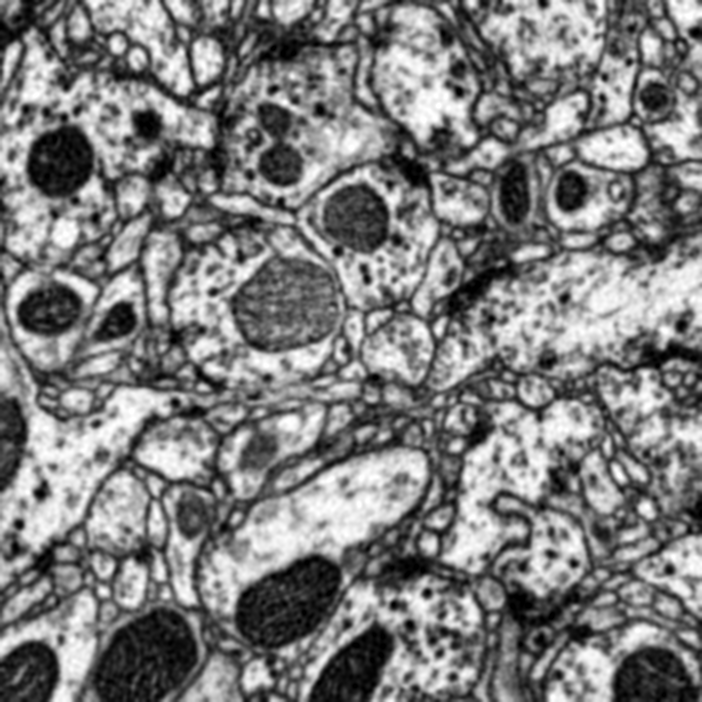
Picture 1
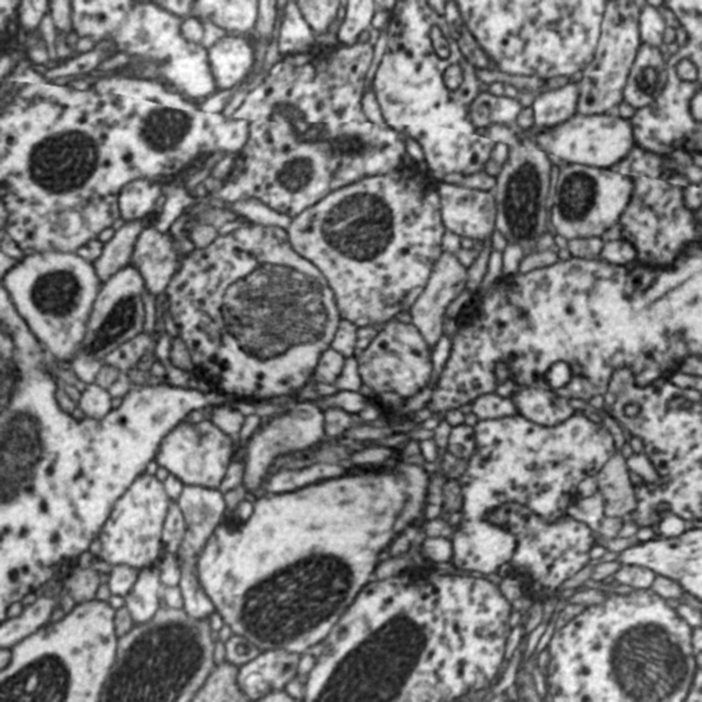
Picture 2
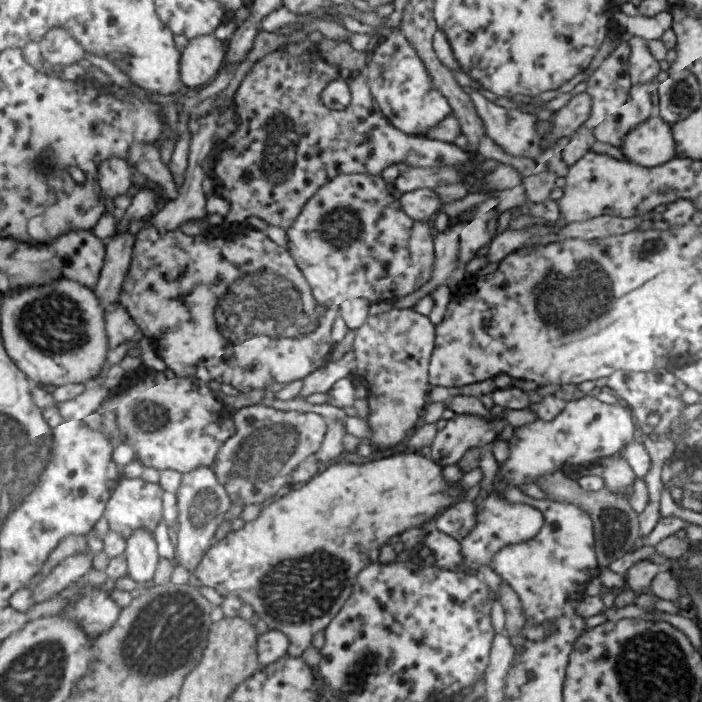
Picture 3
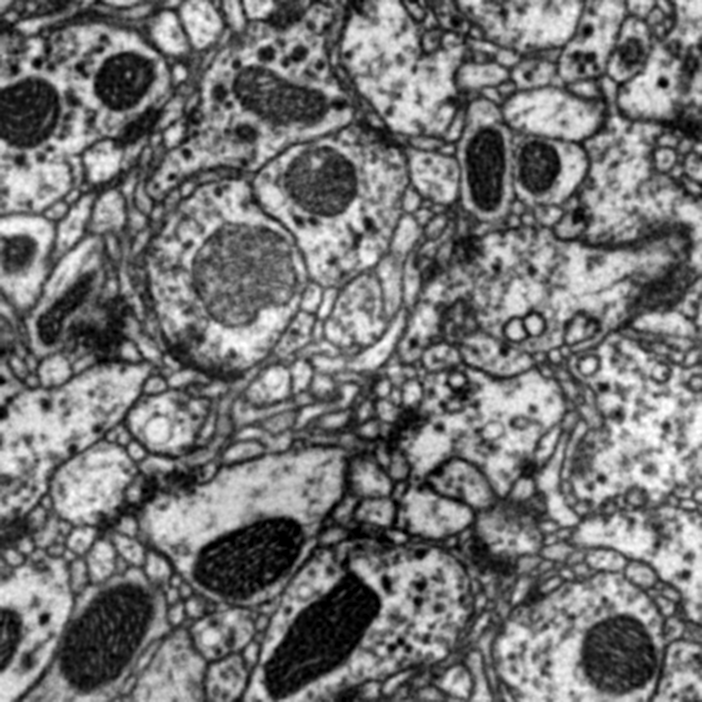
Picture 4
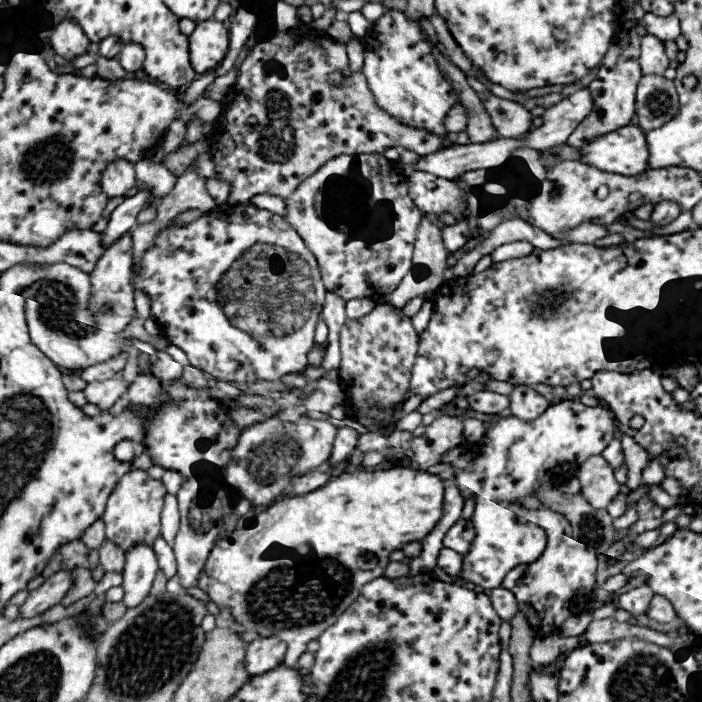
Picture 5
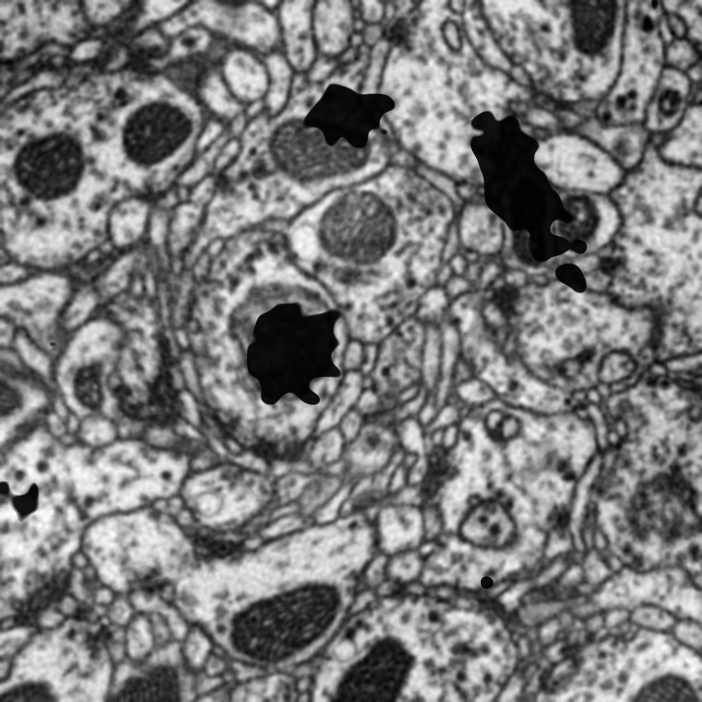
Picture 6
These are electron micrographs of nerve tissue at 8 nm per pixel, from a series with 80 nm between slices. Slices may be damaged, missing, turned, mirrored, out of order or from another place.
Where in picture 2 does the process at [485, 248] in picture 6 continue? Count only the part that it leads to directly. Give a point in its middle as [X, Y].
[472, 214]

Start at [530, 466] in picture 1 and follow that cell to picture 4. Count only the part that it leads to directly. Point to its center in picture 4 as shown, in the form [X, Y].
[495, 423]

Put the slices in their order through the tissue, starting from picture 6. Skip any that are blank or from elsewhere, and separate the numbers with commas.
6, 4, 2, 1, 5, 3

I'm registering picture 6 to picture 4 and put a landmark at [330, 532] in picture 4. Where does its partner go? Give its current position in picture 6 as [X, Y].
[369, 591]

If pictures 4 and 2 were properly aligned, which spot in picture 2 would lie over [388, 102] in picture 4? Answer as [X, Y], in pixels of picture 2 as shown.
[431, 144]

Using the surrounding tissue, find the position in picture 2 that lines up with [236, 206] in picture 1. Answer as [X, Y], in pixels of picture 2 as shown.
[240, 209]

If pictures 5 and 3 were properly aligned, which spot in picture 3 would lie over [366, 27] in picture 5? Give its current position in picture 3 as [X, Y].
[370, 43]

